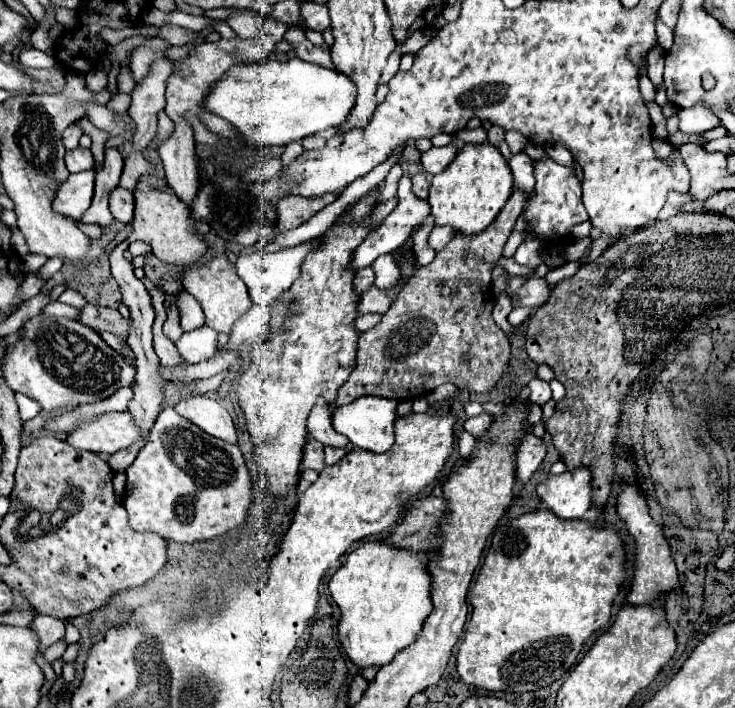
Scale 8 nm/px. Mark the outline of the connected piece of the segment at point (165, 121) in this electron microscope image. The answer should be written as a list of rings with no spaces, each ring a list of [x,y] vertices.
[[[164,110],[160,111],[158,114],[158,134],[154,138],[154,142],[162,142],[166,136],[170,136],[170,132],[174,130],[174,124],[170,124],[170,118],[166,116]]]

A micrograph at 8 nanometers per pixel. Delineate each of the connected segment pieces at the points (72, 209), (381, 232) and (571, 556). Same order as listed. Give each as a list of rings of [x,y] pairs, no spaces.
[[[94,170],[70,174],[56,192],[52,210],[60,216],[80,220],[82,214],[90,208],[94,192]]]
[[[402,176],[400,184],[398,184],[398,206],[396,206],[396,208],[386,216],[386,220],[384,220],[374,232],[370,232],[370,236],[358,246],[358,250],[354,252],[352,266],[354,266],[354,268],[364,268],[364,266],[372,264],[378,256],[388,254],[388,252],[394,252],[398,246],[402,246],[402,244],[410,238],[412,230],[414,230],[416,226],[420,226],[428,216],[430,216],[430,206],[428,206],[428,202],[426,202],[426,200],[418,200],[418,198],[412,194],[412,182],[410,182],[410,178],[408,178],[408,176]]]
[[[546,510],[528,512],[498,526],[490,550],[470,590],[472,616],[456,654],[460,678],[476,688],[532,692],[566,676],[590,634],[610,622],[612,600],[624,580],[624,546],[610,528],[594,528],[582,520],[558,520]]]

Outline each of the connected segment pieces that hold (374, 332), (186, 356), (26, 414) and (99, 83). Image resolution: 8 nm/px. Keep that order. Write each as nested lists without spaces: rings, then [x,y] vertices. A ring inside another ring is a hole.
[[[514,188],[496,220],[482,234],[466,236],[456,232],[428,266],[414,270],[382,322],[360,334],[356,368],[338,390],[338,406],[366,394],[414,400],[428,396],[430,390],[446,382],[474,392],[494,388],[502,374],[508,372],[510,340],[492,318],[496,296],[490,288],[490,274],[524,204],[524,190]]]
[[[202,326],[196,330],[184,332],[174,346],[184,362],[196,364],[196,362],[202,362],[202,360],[208,360],[214,356],[214,352],[218,348],[218,332]]]
[[[16,392],[16,402],[18,402],[18,408],[20,408],[20,416],[22,420],[30,420],[32,416],[36,416],[41,411],[40,404],[20,392]]]
[[[94,69],[94,72],[88,72],[85,79],[87,87],[90,88],[90,92],[100,92],[108,84],[107,73],[99,69]]]

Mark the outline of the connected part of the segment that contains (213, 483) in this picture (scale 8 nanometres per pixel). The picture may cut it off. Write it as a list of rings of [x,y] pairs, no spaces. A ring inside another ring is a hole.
[[[164,408],[158,414],[148,434],[146,446],[140,450],[138,458],[130,464],[130,468],[126,468],[126,490],[122,496],[122,504],[128,512],[128,524],[138,532],[152,530],[158,532],[162,538],[188,544],[196,540],[210,540],[242,524],[252,502],[252,474],[244,464],[240,448],[206,434],[190,420],[182,418],[174,408]],[[172,458],[196,458],[196,480],[186,470],[182,470]]]

